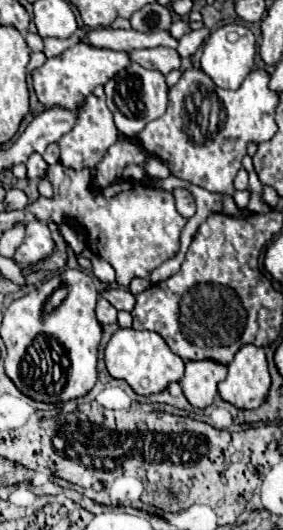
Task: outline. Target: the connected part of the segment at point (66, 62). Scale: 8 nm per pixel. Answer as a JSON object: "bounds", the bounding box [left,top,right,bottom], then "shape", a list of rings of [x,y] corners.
{"bounds":[32,43,130,109],"shape":[[[78,43],[58,57],[48,59],[42,67],[32,71],[34,91],[38,95],[38,101],[44,107],[62,107],[62,109],[74,109],[88,93],[92,93],[94,87],[104,85],[108,79],[112,79],[120,69],[130,65],[130,57],[124,51],[112,51],[112,49],[96,49],[92,45]]]}

